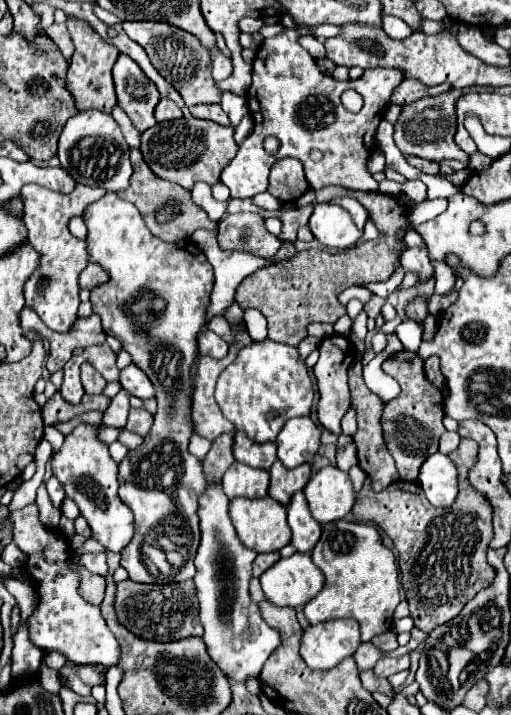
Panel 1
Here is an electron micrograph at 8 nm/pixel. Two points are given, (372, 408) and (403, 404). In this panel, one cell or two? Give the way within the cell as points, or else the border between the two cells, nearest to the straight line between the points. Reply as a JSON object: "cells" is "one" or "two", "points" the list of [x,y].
{"cells":"two","points":[[385,404],[381,418],[383,436],[388,451],[394,458],[398,468],[399,480]]}

